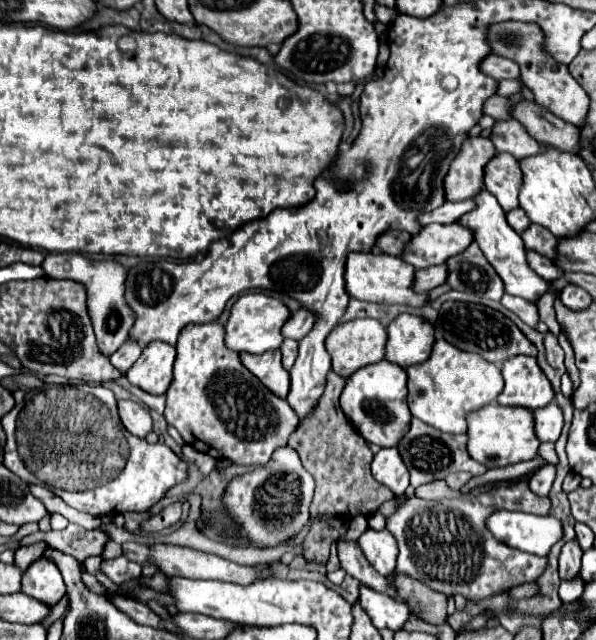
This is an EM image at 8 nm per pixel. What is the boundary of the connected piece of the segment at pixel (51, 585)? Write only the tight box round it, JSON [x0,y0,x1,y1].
[21,558,65,606]

